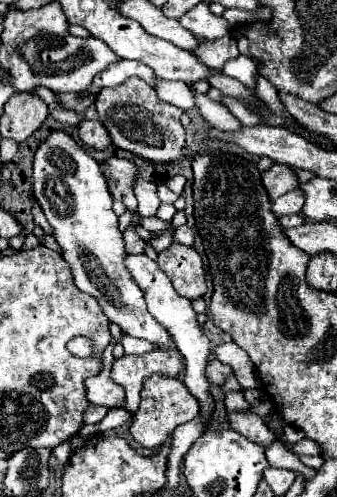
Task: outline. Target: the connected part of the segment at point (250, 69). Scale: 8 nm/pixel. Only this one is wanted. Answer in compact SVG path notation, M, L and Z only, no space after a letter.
M238 55L234 59L230 59L224 69L222 69L228 77L234 77L238 79L246 89L254 91L256 89L256 77L258 77L258 71L260 71L260 61L254 59L254 57L244 57L244 55Z

